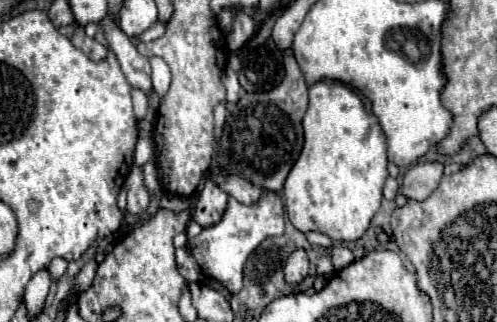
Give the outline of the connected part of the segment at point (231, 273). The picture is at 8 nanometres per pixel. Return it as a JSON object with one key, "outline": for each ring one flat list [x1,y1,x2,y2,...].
{"outline":[[275,192,263,194,263,198,255,206,245,206,235,198,229,198,221,222,213,224,211,228,205,228,195,238,197,246,189,246,189,248,205,274,219,280,231,294,237,294,243,288,243,266,247,262,247,256,267,236,281,236,283,232,285,232,285,220,283,220,283,202,279,194]]}

